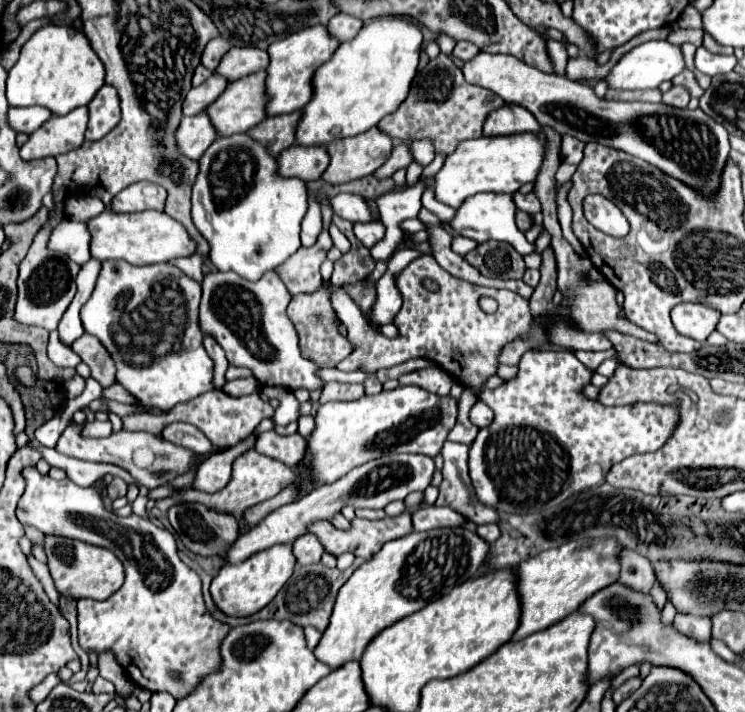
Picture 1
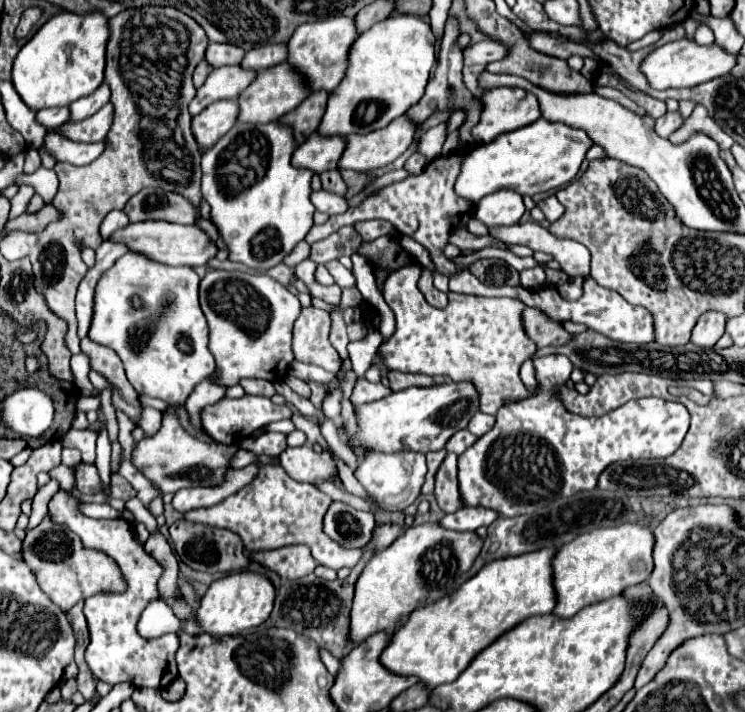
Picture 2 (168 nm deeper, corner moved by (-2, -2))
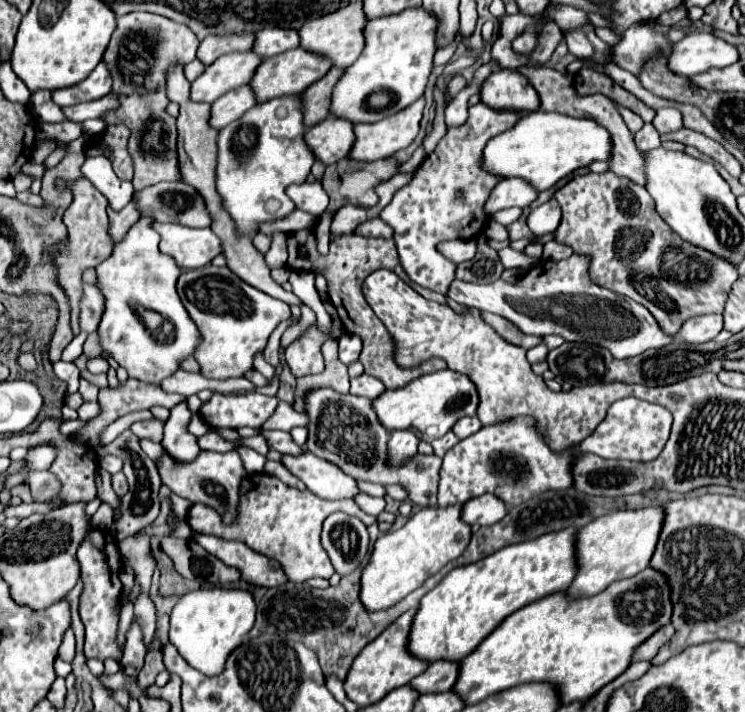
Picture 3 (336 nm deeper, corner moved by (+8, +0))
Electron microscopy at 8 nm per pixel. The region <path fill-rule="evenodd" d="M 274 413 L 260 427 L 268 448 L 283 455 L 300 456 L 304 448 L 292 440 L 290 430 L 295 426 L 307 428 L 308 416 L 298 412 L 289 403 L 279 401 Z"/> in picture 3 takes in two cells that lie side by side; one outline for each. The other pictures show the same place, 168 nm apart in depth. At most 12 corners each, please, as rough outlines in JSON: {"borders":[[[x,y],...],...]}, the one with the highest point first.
{"borders":[[[279,401],[261,430],[307,428],[308,416]],[[261,430],[270,450],[300,456],[290,432]]]}

